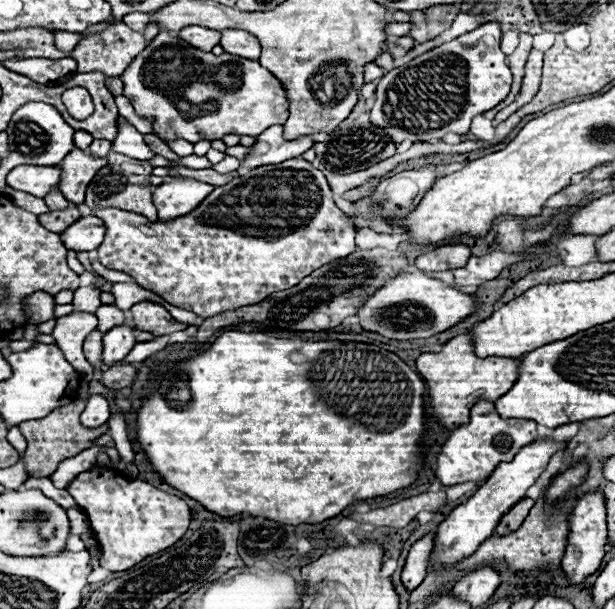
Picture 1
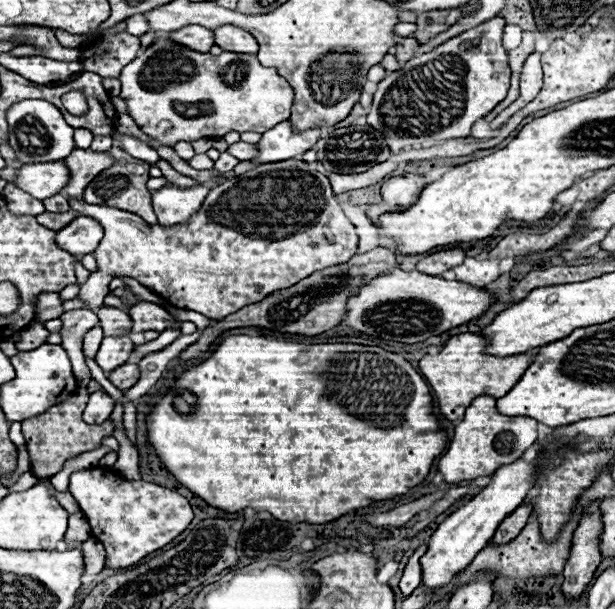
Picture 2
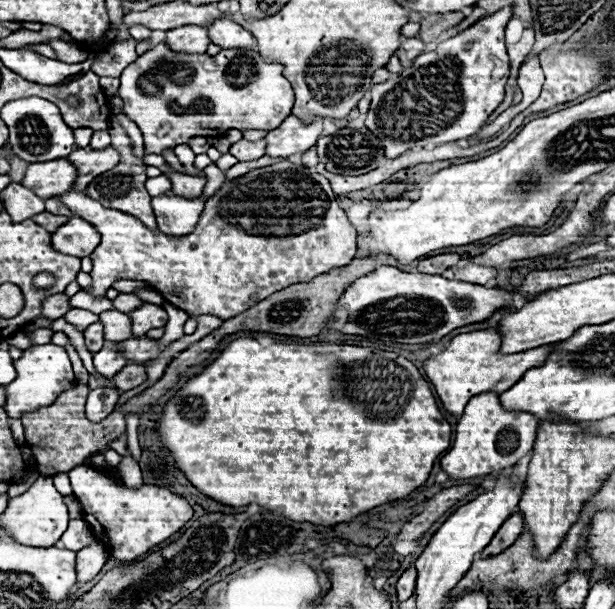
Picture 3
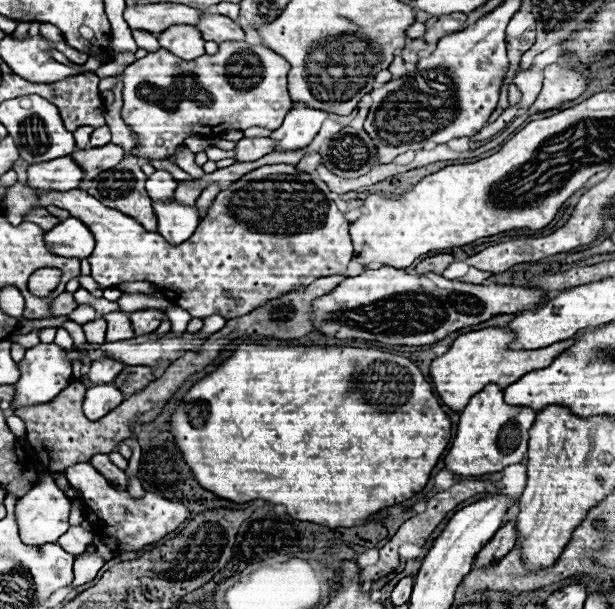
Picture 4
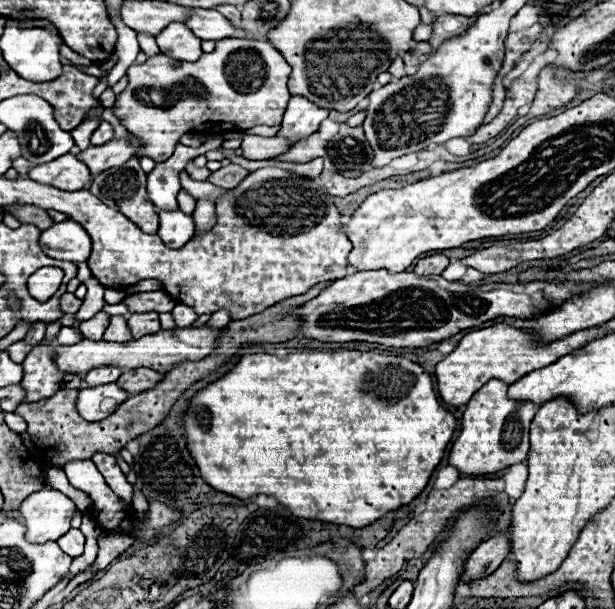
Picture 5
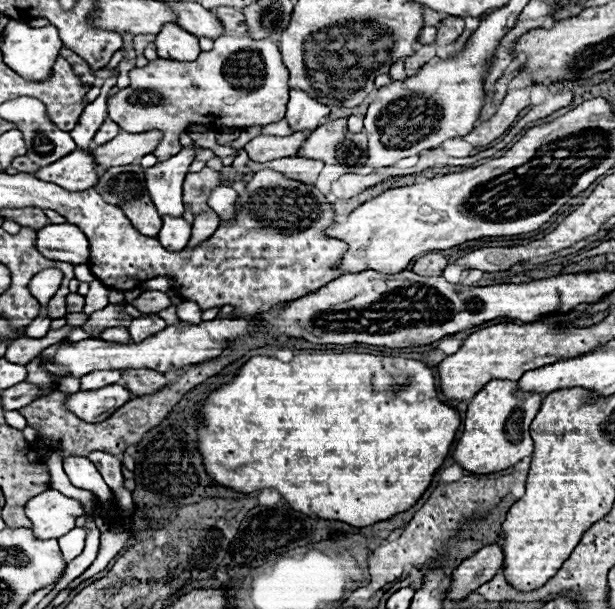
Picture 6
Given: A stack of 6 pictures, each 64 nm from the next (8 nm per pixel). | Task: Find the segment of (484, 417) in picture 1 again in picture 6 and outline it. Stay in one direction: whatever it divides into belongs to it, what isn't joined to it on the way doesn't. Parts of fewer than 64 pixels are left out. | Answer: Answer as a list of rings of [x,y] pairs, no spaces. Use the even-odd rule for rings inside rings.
[[[490,380],[468,404],[464,418],[464,434],[458,440],[452,458],[472,474],[492,474],[518,464],[534,450],[530,438],[530,422],[540,410],[542,398],[530,392],[520,392],[516,382]]]

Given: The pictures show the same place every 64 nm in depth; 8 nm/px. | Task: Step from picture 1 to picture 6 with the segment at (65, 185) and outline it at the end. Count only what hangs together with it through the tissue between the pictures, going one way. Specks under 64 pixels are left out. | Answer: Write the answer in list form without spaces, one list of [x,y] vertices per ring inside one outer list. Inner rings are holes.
[[[120,132],[110,142],[92,148],[90,156],[94,158],[94,164],[104,170],[108,170],[112,166],[134,164],[144,154],[150,154],[150,150],[154,148],[158,138],[160,138],[160,132],[142,132],[142,134]]]

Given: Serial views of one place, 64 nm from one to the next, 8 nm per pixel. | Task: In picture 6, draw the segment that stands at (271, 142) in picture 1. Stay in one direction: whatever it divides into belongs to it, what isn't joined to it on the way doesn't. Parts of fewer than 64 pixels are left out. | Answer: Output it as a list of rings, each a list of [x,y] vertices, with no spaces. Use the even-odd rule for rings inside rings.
[[[290,90],[286,122],[292,128],[292,132],[316,130],[320,126],[320,120],[328,114],[330,114],[330,106],[312,100],[308,94],[300,90]]]

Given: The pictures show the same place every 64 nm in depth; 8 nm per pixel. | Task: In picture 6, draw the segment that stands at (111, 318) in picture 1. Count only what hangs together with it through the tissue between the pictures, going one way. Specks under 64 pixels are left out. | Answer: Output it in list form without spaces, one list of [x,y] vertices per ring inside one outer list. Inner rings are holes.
[[[112,326],[112,328],[106,328],[100,332],[100,338],[102,340],[112,340],[112,342],[128,342],[130,340],[130,334],[128,334],[128,328],[124,326]]]

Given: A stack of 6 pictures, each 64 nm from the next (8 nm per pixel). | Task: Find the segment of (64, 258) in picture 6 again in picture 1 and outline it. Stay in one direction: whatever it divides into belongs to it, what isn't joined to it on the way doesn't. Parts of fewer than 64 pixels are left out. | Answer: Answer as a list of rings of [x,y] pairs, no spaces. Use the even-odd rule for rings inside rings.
[[[84,216],[76,220],[70,228],[66,228],[60,236],[66,248],[74,252],[90,252],[102,244],[106,236],[106,226],[98,216]]]

